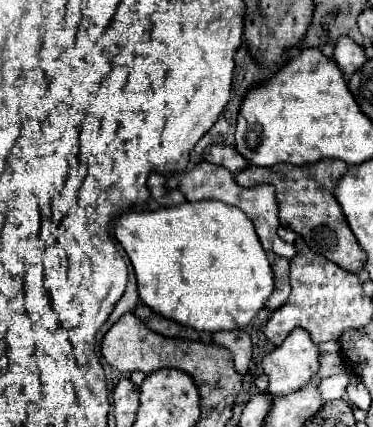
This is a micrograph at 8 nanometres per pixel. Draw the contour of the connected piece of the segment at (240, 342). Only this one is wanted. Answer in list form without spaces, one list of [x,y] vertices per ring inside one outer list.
[[[237,329],[237,331],[219,331],[219,333],[213,333],[213,341],[217,345],[227,347],[233,353],[235,369],[239,373],[245,373],[249,369],[251,355],[253,355],[253,343],[251,343],[251,337],[245,331],[241,331],[241,329]]]

